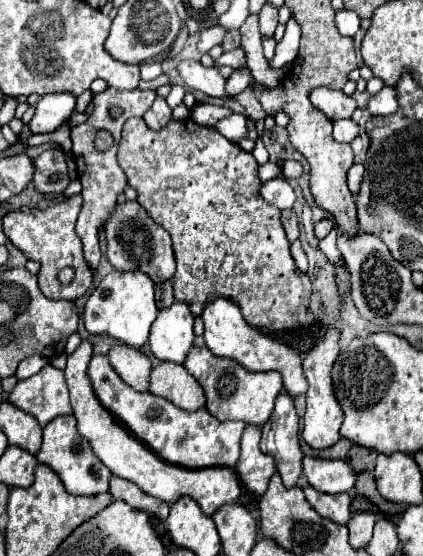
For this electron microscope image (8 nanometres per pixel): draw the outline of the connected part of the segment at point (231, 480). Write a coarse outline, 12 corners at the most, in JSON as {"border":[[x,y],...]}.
{"border":[[88,340],[66,374],[78,430],[112,474],[206,516],[238,500],[232,468],[172,466],[96,402]]}

